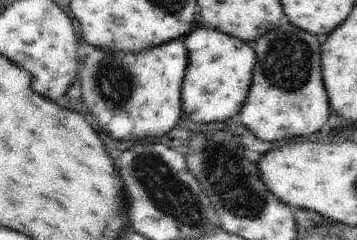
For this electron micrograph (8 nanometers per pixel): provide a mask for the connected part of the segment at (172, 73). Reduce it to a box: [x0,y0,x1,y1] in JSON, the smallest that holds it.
[77,37,188,142]

